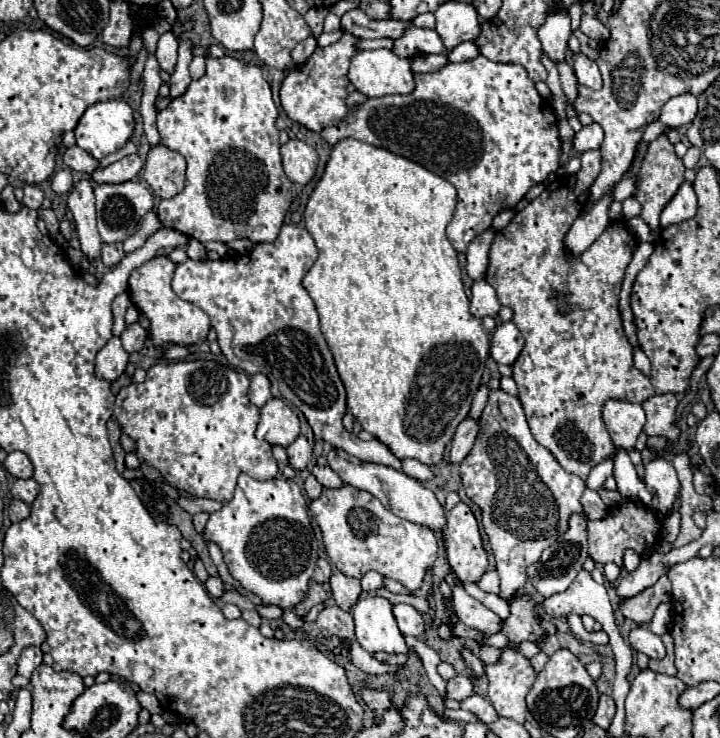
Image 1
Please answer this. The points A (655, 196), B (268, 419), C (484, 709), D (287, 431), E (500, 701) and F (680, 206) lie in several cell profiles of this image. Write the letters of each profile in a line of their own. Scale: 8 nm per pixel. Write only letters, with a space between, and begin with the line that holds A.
A
B D
C
E
F

